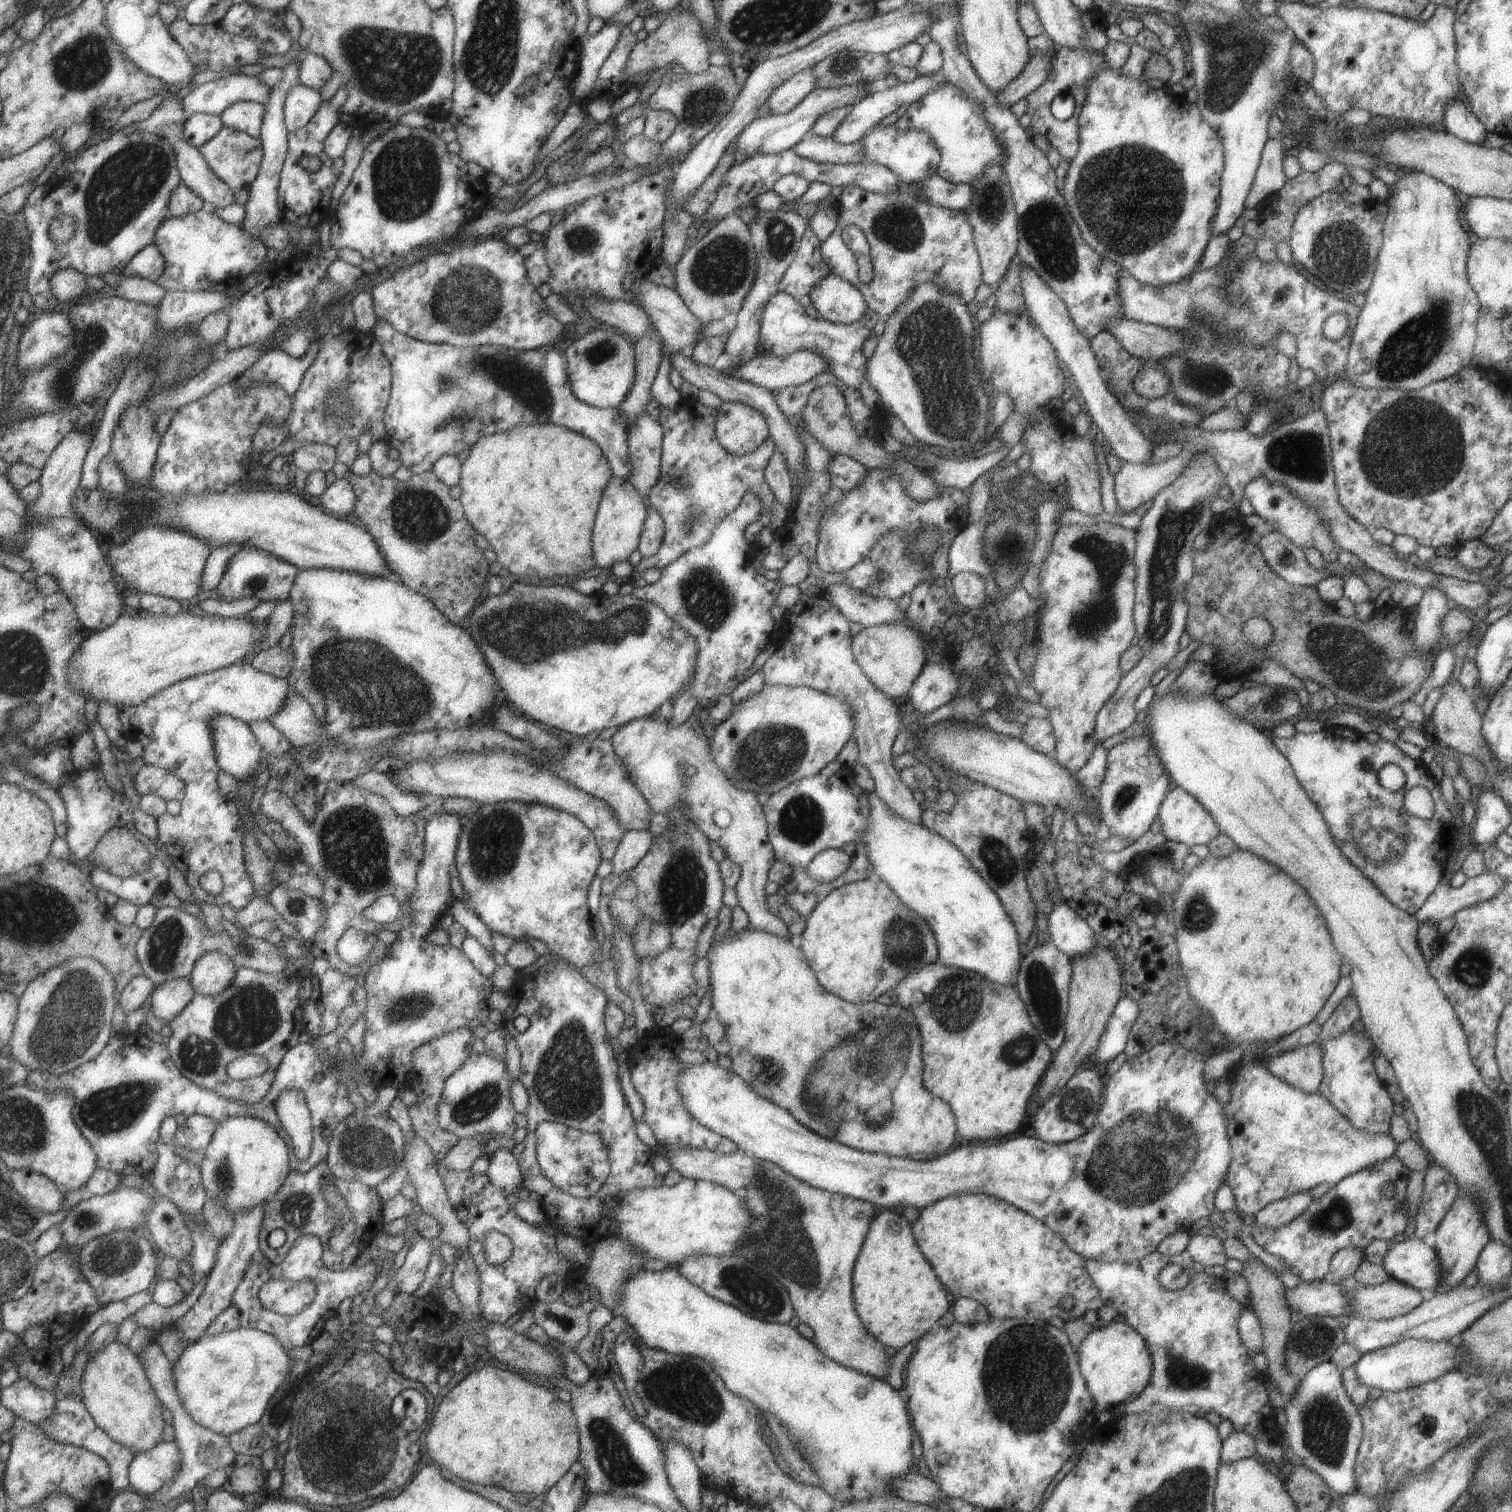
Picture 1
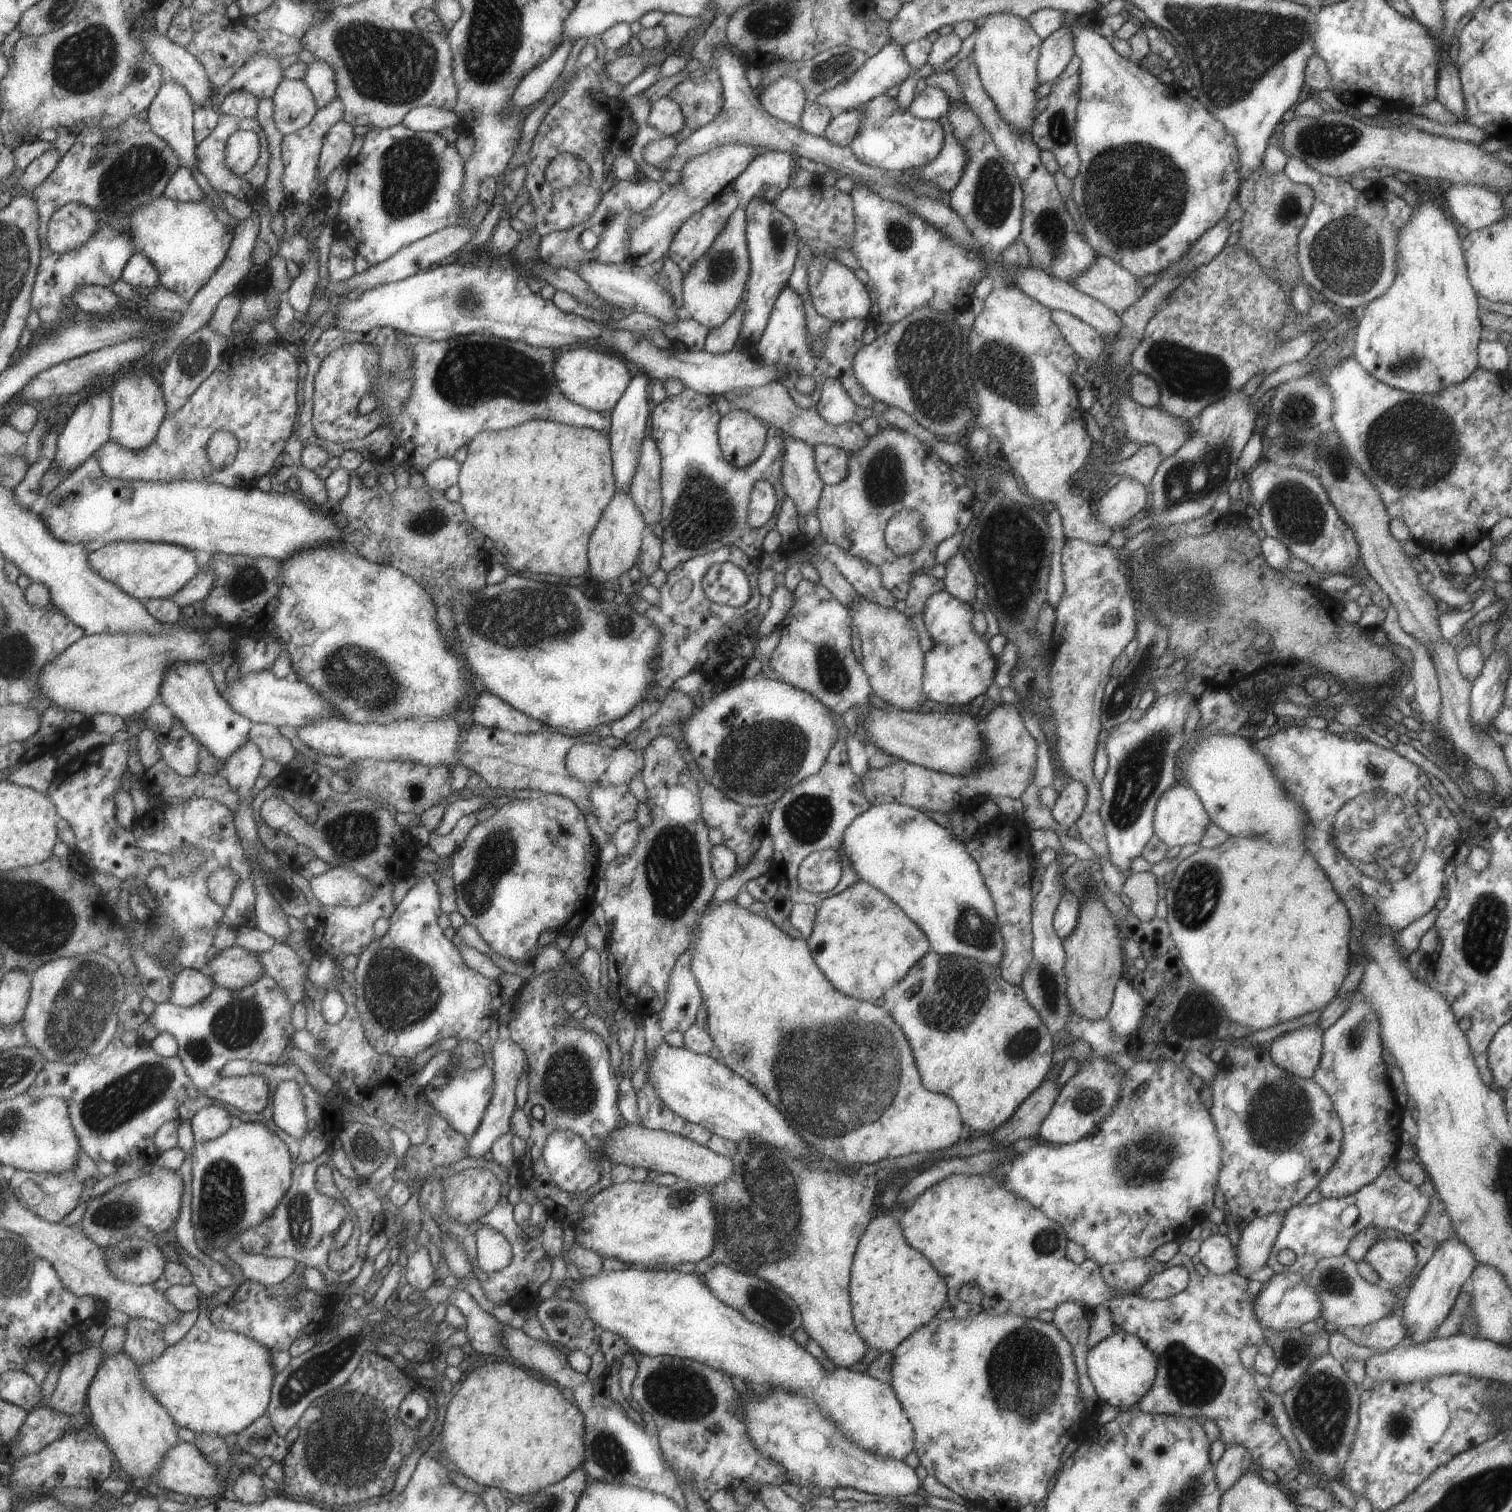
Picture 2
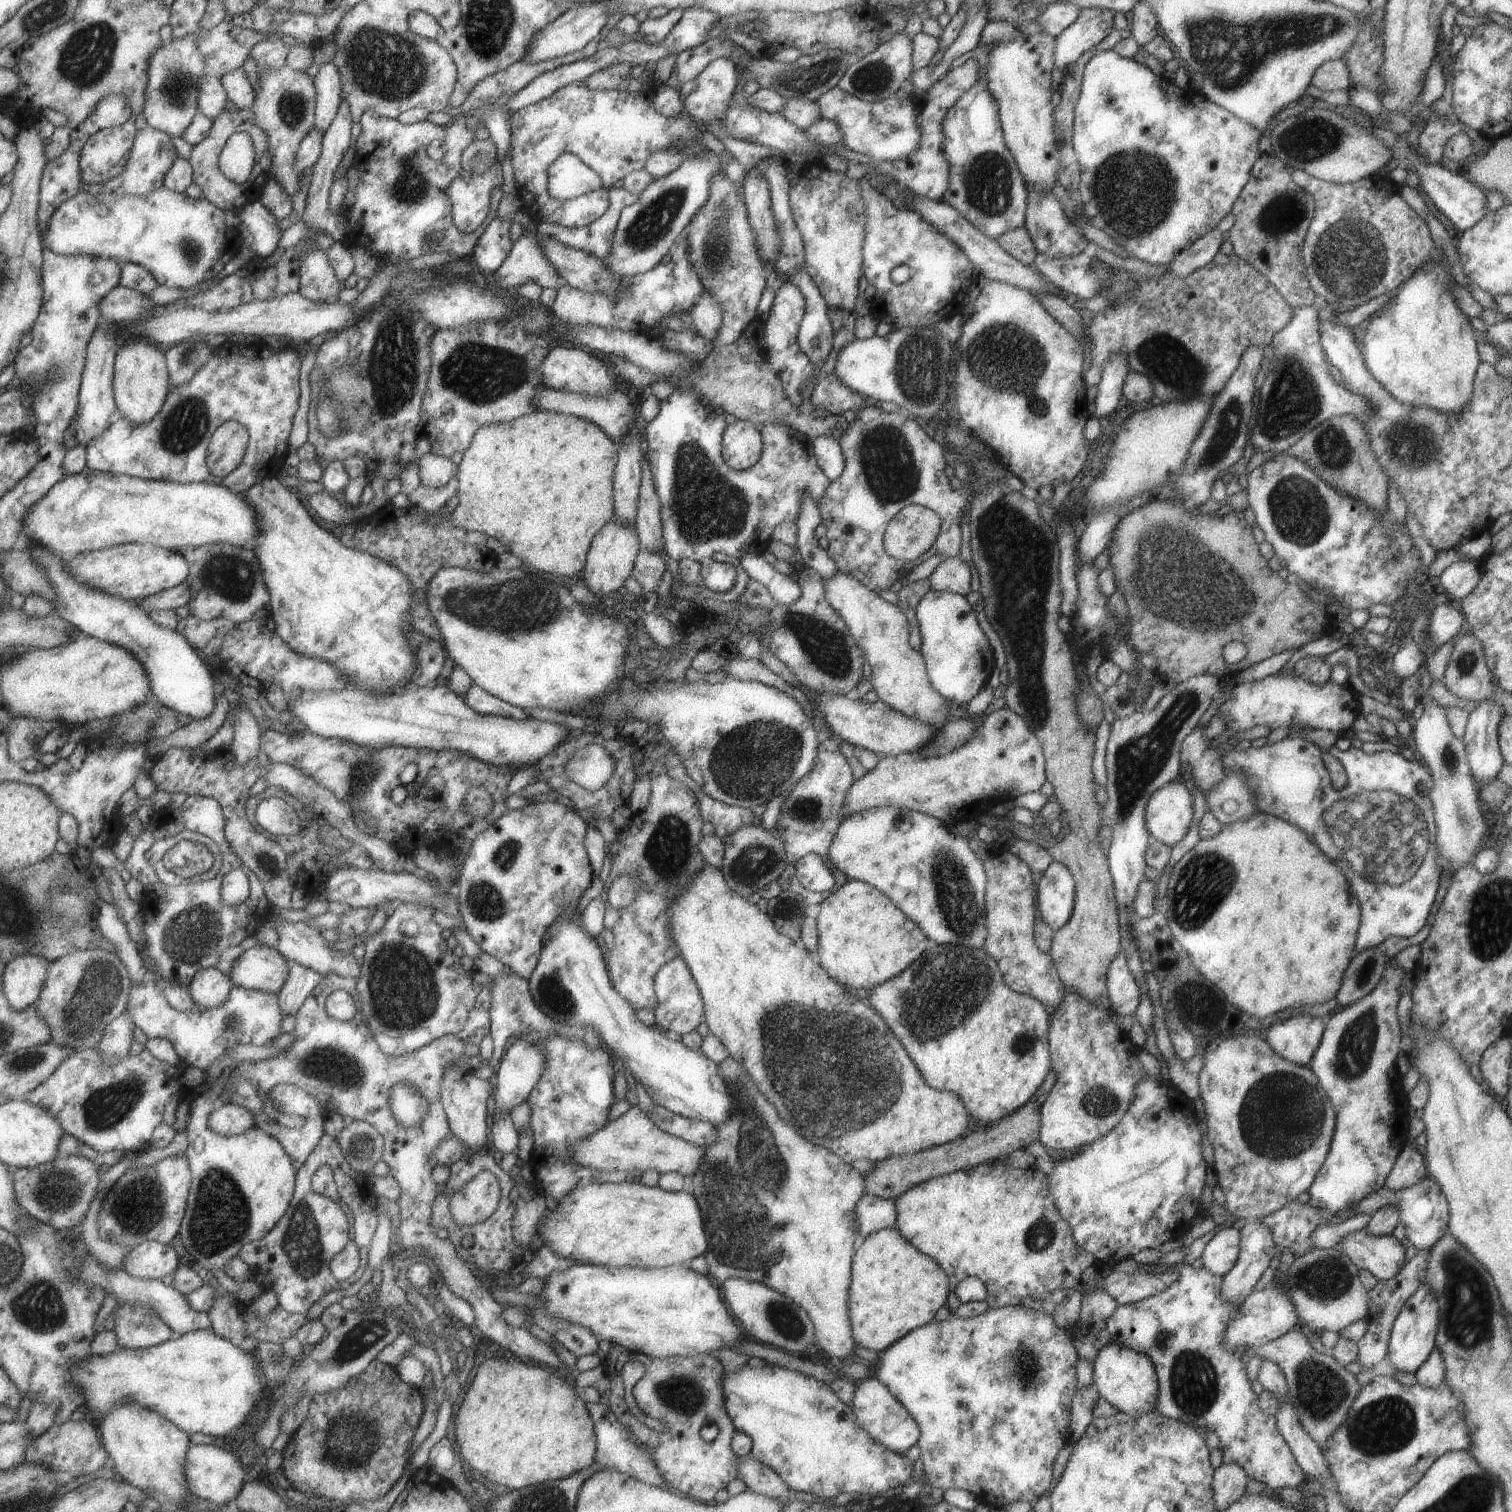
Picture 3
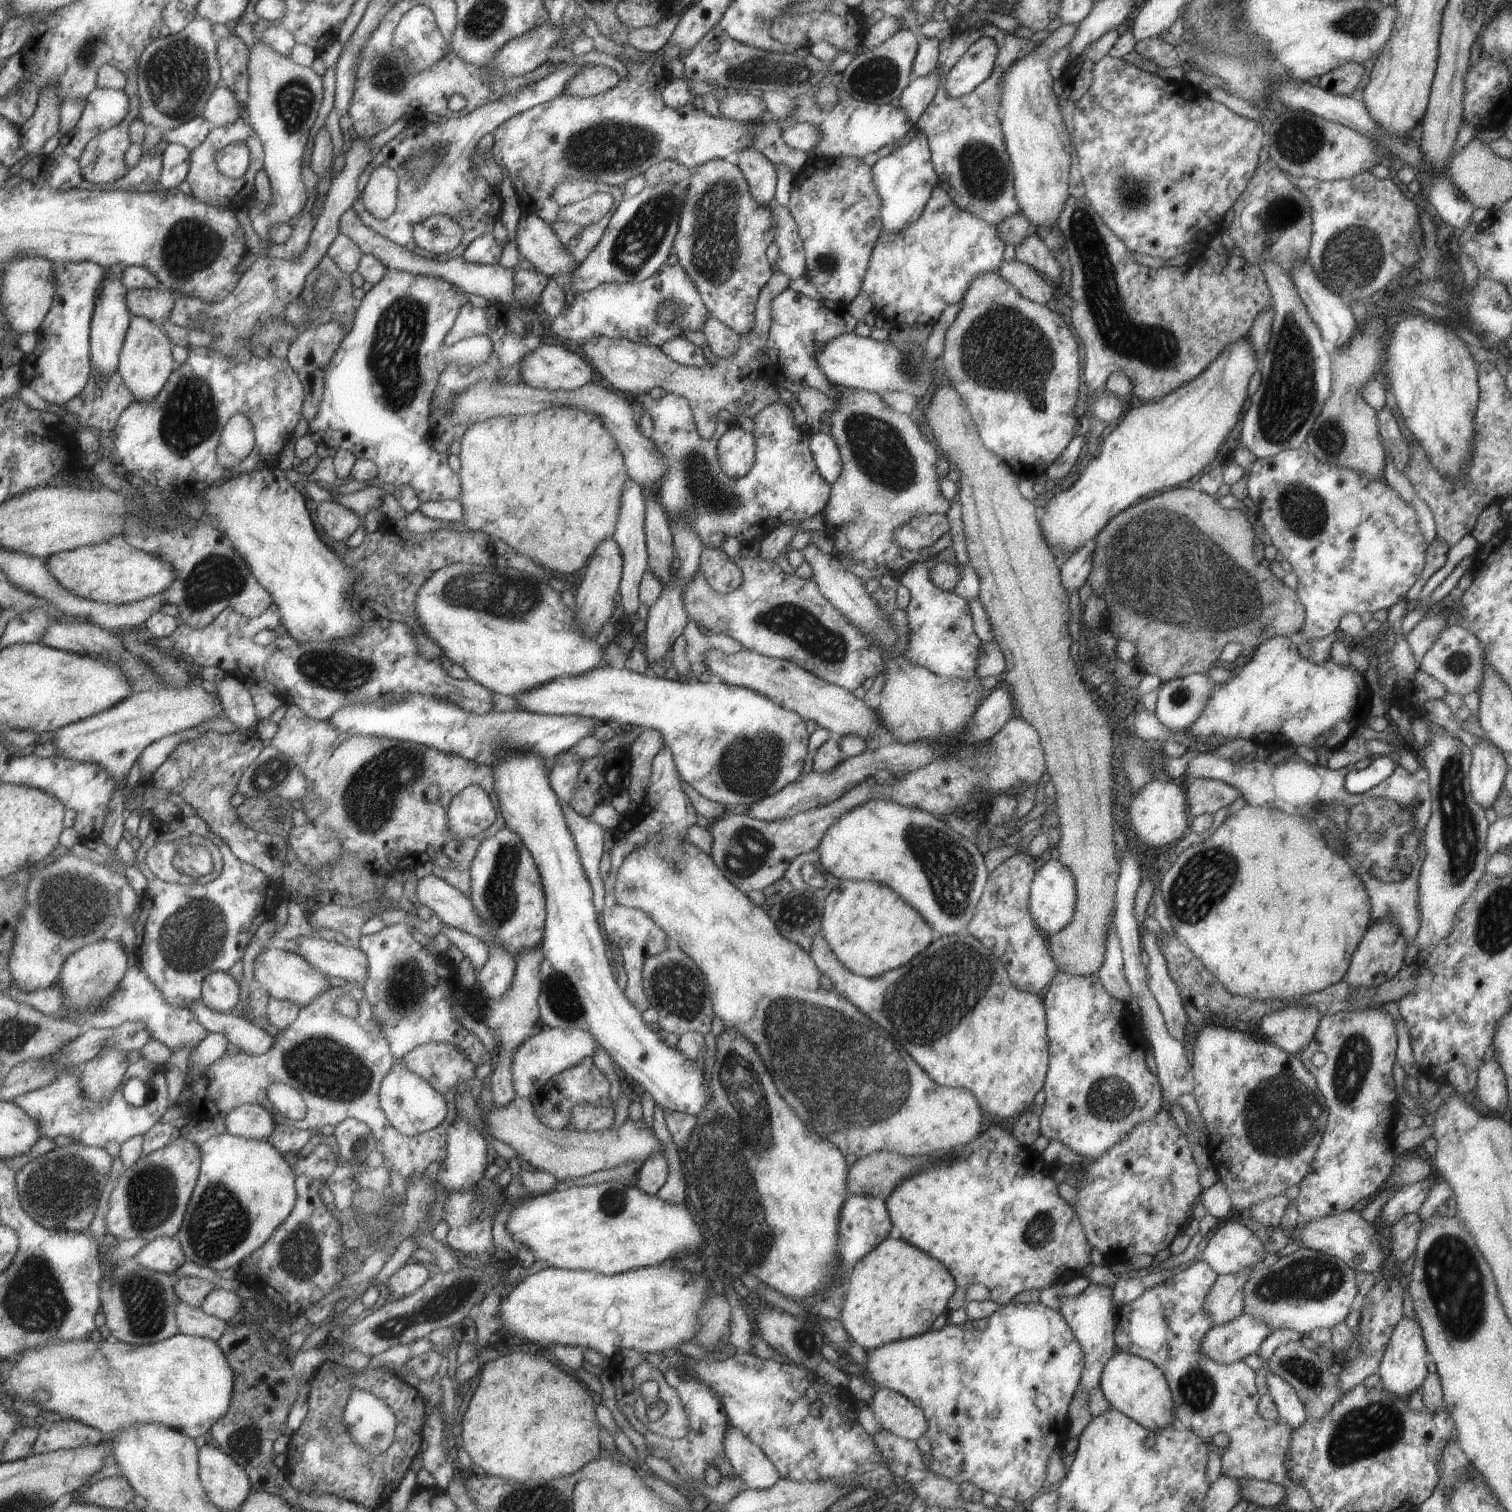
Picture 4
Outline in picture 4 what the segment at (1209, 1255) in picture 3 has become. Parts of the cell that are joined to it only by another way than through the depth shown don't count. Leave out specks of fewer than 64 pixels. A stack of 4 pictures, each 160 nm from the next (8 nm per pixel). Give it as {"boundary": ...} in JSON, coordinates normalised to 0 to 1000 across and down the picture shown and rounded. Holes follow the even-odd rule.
{"boundary":[[[810,807],[808,811],[800,815],[798,824],[795,827],[794,833],[797,834],[805,843],[813,843],[826,838],[834,837],[838,828],[833,819],[821,808]]]}

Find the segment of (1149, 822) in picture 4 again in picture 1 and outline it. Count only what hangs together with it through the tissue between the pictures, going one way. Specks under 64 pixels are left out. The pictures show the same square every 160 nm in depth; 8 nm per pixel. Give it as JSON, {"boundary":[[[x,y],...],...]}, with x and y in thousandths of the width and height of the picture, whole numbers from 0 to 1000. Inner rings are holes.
{"boundary":[[[775,520],[766,536],[767,552],[784,560],[798,559],[806,548],[794,532],[780,520]]]}

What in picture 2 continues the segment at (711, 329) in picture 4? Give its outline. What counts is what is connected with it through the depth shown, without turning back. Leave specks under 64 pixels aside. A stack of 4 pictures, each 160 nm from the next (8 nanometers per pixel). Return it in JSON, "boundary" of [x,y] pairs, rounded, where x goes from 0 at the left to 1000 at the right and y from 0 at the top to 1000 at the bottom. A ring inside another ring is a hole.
{"boundary":[[[487,137],[481,143],[479,150],[477,153],[472,158],[470,163],[468,167],[465,167],[456,177],[456,179],[452,182],[451,189],[451,200],[452,200],[452,208],[456,211],[458,211],[463,215],[470,218],[476,216],[478,213],[481,212],[481,210],[486,205],[487,200],[491,198],[493,194],[493,187],[495,180],[495,171],[495,165],[493,163],[493,156],[493,140],[491,137]]]}

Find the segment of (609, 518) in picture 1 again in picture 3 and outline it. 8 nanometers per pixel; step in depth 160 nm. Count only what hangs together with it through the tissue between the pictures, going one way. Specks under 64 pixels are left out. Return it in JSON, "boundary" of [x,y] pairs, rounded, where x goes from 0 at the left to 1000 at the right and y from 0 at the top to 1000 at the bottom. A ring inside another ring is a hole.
{"boundary":[[[407,341],[404,342],[391,356],[388,371],[386,374],[386,382],[390,391],[394,396],[399,396],[403,392],[407,392],[408,389],[412,388],[412,385],[416,382],[419,374],[421,366],[422,366],[423,358],[419,351],[420,349],[411,347]]]}

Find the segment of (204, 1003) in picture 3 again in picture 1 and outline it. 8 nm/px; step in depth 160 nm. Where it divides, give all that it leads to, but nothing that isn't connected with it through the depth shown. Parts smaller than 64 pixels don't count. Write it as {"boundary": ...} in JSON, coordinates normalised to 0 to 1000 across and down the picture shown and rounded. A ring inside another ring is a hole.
{"boundary":[[[125,647],[113,647],[102,653],[99,660],[99,667],[107,677],[118,671],[128,661],[128,653]]]}

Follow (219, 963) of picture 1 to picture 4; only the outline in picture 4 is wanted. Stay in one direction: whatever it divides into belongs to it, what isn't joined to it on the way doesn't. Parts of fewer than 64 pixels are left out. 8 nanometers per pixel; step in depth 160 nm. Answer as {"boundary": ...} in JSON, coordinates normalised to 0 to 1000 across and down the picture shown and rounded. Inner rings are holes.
{"boundary":[[[179,624],[170,632],[167,639],[168,651],[173,652],[179,660],[190,661],[196,663],[198,667],[204,665],[209,659],[217,654],[217,646],[211,641],[195,630],[183,627]]]}

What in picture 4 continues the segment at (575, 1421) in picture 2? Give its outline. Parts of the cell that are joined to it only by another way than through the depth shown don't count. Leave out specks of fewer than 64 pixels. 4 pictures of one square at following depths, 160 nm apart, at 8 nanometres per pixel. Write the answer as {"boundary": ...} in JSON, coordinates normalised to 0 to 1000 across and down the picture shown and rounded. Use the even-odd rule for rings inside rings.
{"boundary":[[[339,894],[331,897],[320,902],[315,918],[305,937],[306,958],[311,964],[312,968],[317,970],[321,976],[335,979],[355,979],[382,975],[385,970],[399,960],[396,949],[397,943],[393,932],[394,926],[380,909],[375,909],[359,896],[350,897]]]}

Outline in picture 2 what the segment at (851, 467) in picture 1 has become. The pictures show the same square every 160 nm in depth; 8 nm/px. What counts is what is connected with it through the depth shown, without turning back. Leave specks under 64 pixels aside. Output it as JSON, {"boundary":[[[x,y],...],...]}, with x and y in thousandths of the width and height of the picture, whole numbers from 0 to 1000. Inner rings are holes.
{"boundary":[[[541,294],[538,296],[539,311],[546,321],[556,319],[560,313],[561,300],[556,296],[548,294]]]}

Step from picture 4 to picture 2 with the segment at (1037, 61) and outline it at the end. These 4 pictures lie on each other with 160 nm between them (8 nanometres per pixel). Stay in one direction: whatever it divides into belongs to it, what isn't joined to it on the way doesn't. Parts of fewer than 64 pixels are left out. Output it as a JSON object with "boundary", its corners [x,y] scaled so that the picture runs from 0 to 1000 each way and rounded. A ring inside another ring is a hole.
{"boundary":[[[657,9],[650,15],[645,16],[644,36],[649,58],[658,69],[658,73],[674,89],[681,89],[685,78],[685,60],[688,54],[685,51],[685,42],[689,25],[682,19],[679,13],[666,9]]]}

